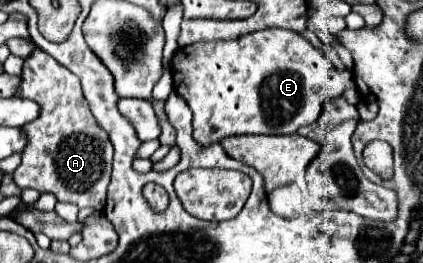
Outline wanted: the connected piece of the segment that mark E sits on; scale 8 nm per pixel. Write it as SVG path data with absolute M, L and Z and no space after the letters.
M282 28L250 32L228 42L196 42L184 46L172 58L172 78L176 92L188 102L194 114L194 140L200 144L212 144L232 134L294 134L300 126L316 122L322 106L330 98L338 98L354 86L352 72L334 72L324 52L314 48L302 34Z

